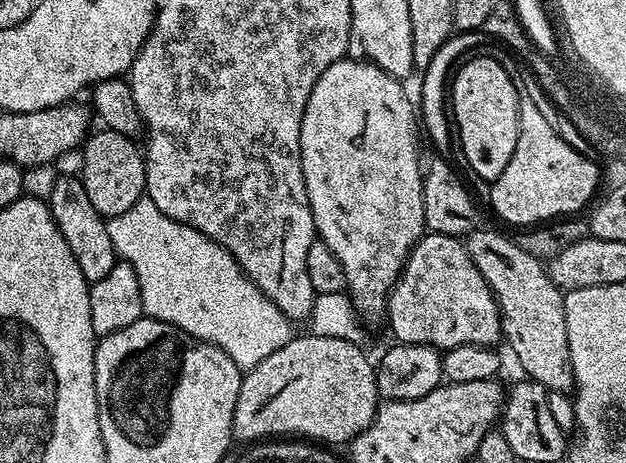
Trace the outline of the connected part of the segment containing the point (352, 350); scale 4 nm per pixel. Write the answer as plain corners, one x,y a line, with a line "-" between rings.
296,334
288,343
281,345
277,353
269,353
261,365
244,374
233,413
231,429
234,438
239,441
267,441
272,437
306,437
311,441
324,439
327,443
350,444
375,420
375,413
381,406
375,380
376,364
367,360
363,349
358,343
337,337

